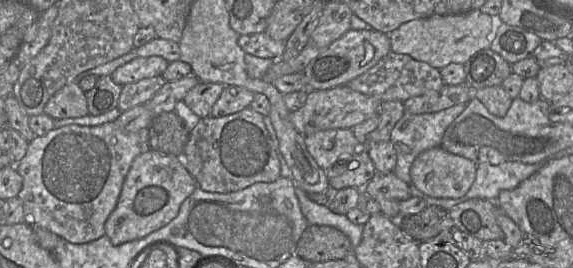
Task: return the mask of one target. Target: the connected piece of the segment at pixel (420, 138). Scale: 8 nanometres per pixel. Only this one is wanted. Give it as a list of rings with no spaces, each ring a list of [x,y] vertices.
[[[457,104],[452,107],[446,108],[439,112],[434,113],[424,113],[424,114],[409,114],[404,113],[401,119],[394,126],[391,135],[390,142],[392,143],[397,156],[397,163],[393,170],[395,175],[408,184],[412,196],[422,198],[427,205],[437,205],[445,209],[447,212],[453,206],[463,202],[463,196],[456,199],[439,199],[430,197],[416,188],[413,184],[410,176],[410,168],[422,152],[440,147],[442,137],[444,135],[447,127],[459,116],[459,114],[464,110],[466,104]]]

